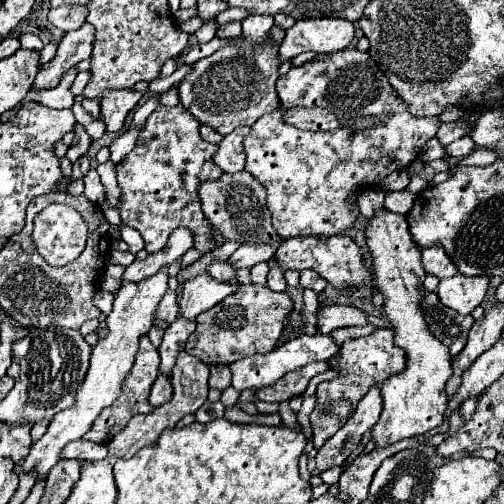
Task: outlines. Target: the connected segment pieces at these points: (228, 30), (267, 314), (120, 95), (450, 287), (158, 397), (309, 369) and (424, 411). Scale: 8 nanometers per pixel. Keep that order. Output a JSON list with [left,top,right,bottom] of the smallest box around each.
[[217,21,241,39],[185,285,291,365],[99,89,143,133],[437,273,489,315],[149,375,173,407],[255,361,327,403],[365,207,453,447]]

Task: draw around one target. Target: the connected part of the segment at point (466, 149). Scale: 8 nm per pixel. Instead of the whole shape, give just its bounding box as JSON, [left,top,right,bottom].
[445,137,475,159]

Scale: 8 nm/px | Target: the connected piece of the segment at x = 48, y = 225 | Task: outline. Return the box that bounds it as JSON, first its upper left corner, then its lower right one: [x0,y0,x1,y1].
[33,205,87,265]

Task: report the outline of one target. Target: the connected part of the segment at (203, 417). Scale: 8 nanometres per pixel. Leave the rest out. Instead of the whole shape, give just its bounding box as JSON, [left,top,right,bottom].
[195,401,225,421]

